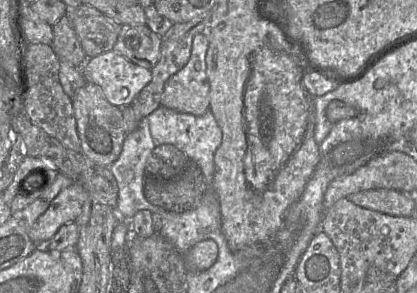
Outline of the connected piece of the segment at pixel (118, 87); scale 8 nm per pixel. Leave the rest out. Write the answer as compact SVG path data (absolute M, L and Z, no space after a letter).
M114 50L89 58L83 76L98 85L108 102L119 108L130 106L152 79L149 69Z

